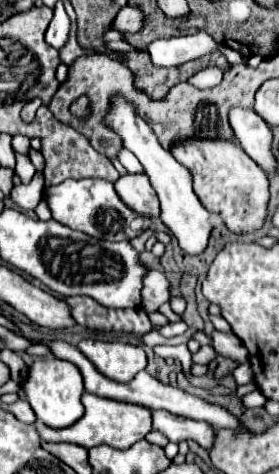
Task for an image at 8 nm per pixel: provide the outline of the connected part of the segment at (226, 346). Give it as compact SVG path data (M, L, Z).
M209 314L209 317L214 325L212 346L216 352L225 358L237 361L239 364L246 363L249 353L240 339L232 332L228 322L221 316Z

